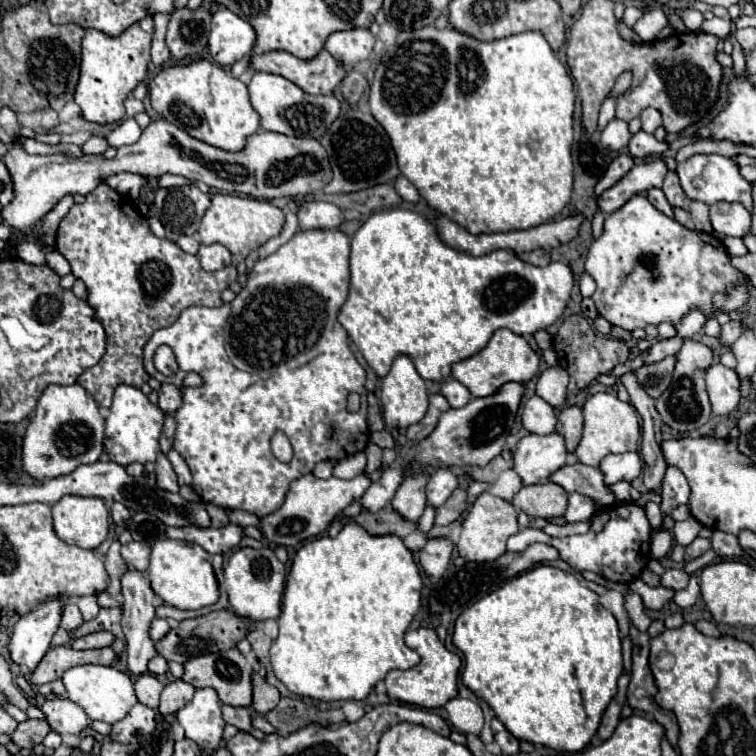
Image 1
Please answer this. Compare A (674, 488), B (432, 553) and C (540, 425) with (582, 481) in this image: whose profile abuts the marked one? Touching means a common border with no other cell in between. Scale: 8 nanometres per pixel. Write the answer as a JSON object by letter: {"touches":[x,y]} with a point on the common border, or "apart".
{"A":"apart","B":"apart","C":"apart"}

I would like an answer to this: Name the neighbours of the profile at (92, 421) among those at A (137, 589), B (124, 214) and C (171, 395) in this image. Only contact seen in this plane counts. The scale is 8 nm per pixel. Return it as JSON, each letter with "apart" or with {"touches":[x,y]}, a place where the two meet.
{"A":"apart","B":{"touches":[89,394]},"C":"apart"}

